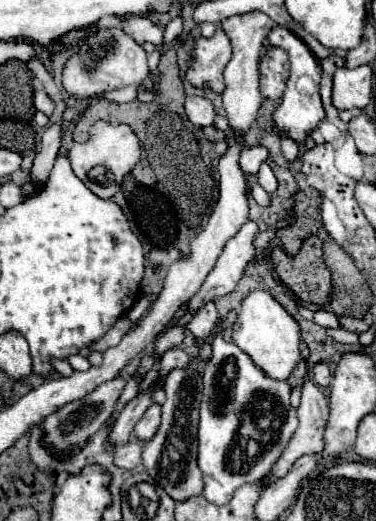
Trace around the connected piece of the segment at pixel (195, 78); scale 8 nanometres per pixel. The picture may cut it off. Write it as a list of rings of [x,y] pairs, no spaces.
[[[216,30],[212,38],[196,38],[194,64],[186,72],[186,78],[196,88],[212,88],[214,92],[224,90],[222,70],[232,56],[230,42],[222,30]]]

